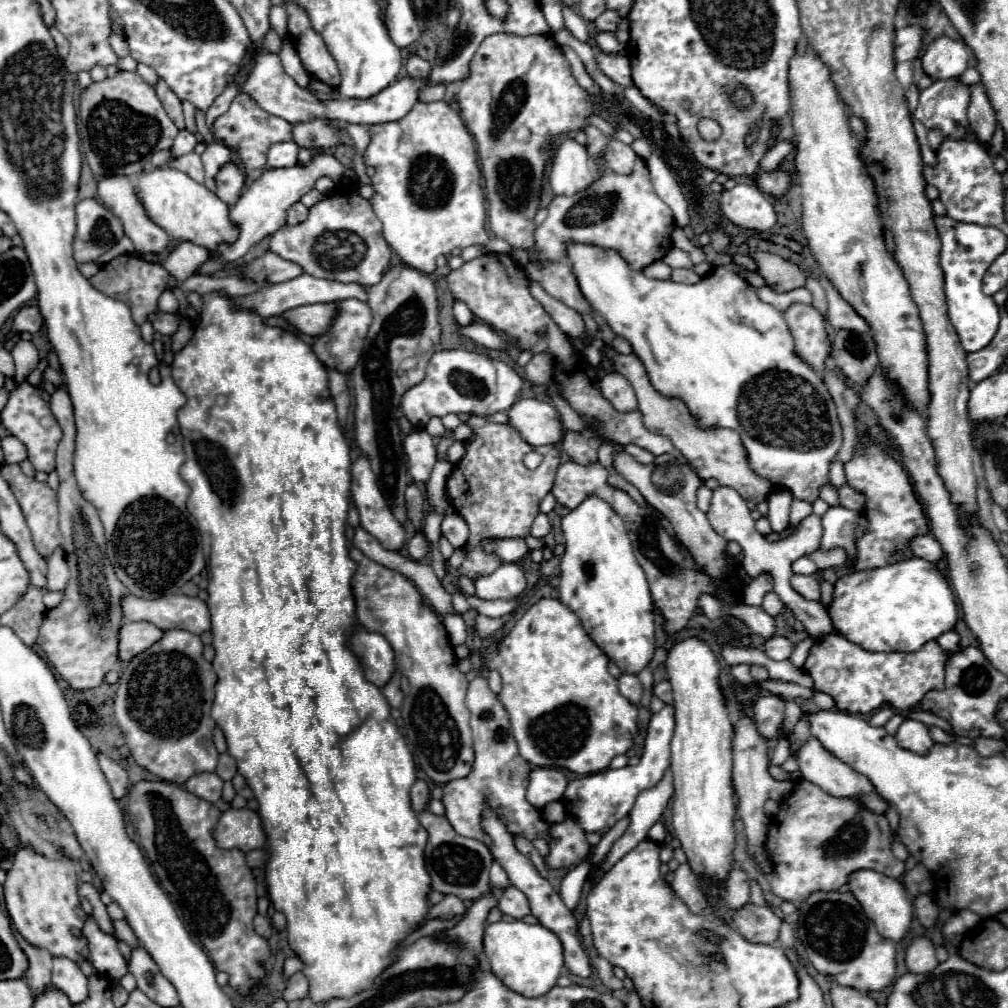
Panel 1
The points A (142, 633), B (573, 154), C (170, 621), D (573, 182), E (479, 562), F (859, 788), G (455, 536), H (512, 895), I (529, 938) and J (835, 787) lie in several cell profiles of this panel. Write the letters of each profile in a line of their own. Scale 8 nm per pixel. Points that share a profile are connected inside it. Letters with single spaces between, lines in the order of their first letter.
A
B D
C
E
F J
G
H
I

